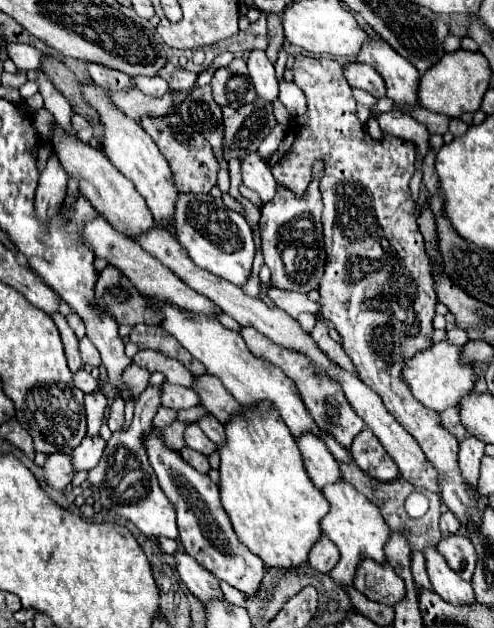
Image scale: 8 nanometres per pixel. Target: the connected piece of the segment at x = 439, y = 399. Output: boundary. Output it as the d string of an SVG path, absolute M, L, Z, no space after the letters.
M437 342L431 344L431 348L425 348L423 352L415 354L413 358L405 360L403 366L403 380L411 388L411 394L423 402L427 408L435 412L443 412L449 406L455 406L465 394L473 390L473 370L471 364L461 364L459 362L459 352L461 348L447 344L447 342Z

